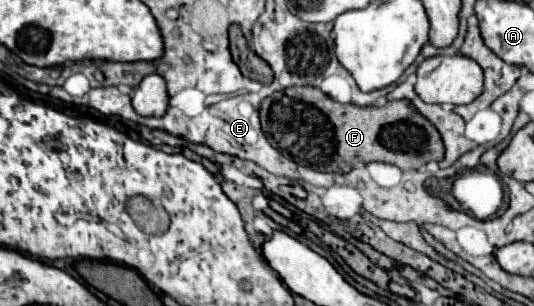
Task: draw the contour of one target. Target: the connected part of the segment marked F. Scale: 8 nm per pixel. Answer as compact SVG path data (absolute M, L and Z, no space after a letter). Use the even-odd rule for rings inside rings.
M292 86L282 92L272 94L266 98L260 106L260 120L264 134L268 136L268 142L282 152L282 156L288 156L296 160L298 164L310 166L318 172L350 172L356 164L368 164L368 162L388 162L396 164L402 170L416 170L424 166L430 160L442 160L444 158L444 142L440 132L432 122L428 122L410 100L392 100L386 106L354 106L354 104L340 104L334 102L330 96L326 96L320 88L314 86Z

